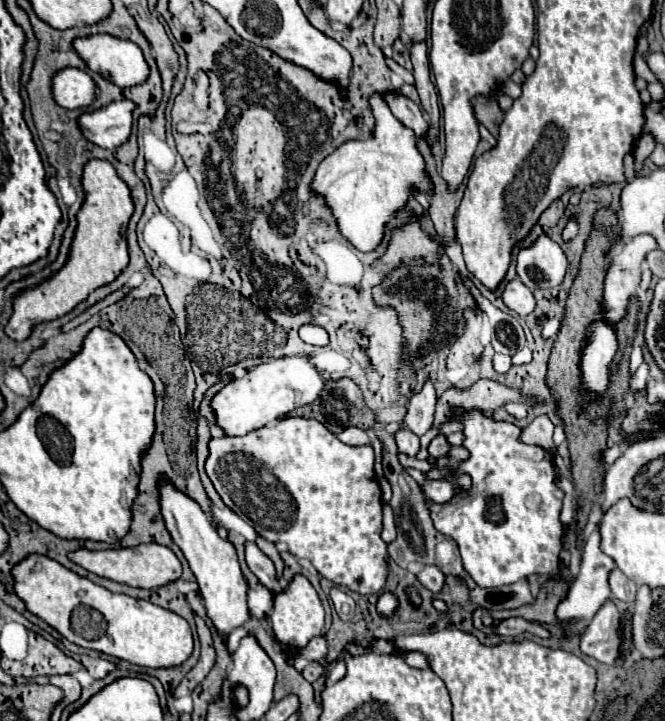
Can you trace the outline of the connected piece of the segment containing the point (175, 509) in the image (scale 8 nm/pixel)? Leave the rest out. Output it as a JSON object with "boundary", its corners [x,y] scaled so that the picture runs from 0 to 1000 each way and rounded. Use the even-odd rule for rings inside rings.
{"boundary":[[[254,667],[239,673],[242,681],[242,712],[260,750],[275,764],[284,786],[299,809],[299,822],[311,847],[311,856],[320,861],[326,878],[341,886],[347,875],[368,867],[377,856],[371,842],[371,806],[362,795],[362,784],[353,770],[353,759],[344,750],[335,750],[326,734],[317,728],[317,720],[287,695],[278,684],[269,684]]]}

